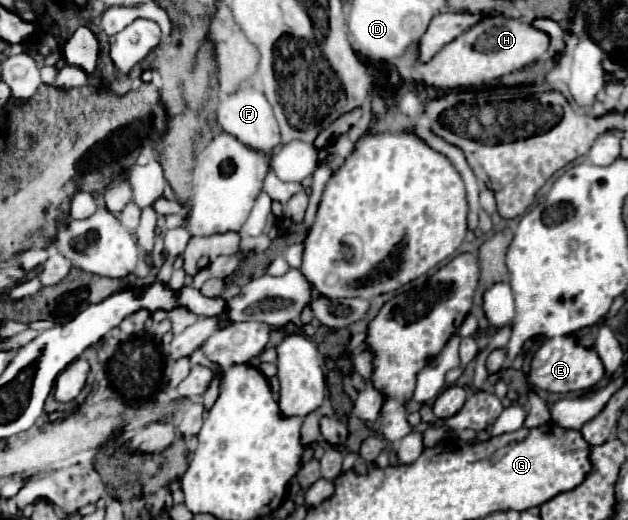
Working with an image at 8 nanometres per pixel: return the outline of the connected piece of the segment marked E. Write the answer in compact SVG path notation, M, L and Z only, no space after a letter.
M571 336L551 338L543 342L543 346L533 356L533 368L529 374L529 380L547 392L559 392L559 394L581 394L591 388L595 388L597 382L605 378L605 368L595 350L579 346Z

